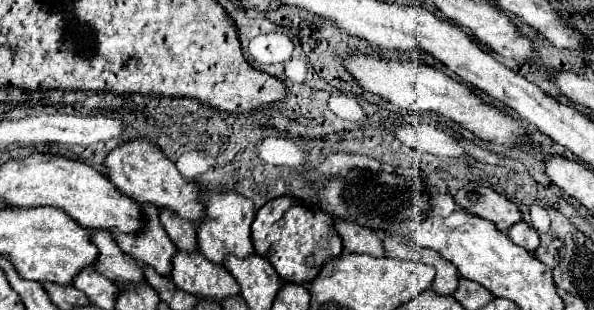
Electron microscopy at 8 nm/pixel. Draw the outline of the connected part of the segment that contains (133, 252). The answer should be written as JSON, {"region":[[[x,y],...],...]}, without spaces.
{"region":[[[152,204],[142,206],[142,210],[146,220],[144,220],[144,228],[138,234],[122,234],[112,230],[112,238],[124,254],[132,256],[134,260],[146,266],[152,266],[158,274],[170,278],[172,256],[176,252],[176,246],[172,244],[172,240],[168,238],[168,234],[160,224],[158,218],[160,210]]]}

